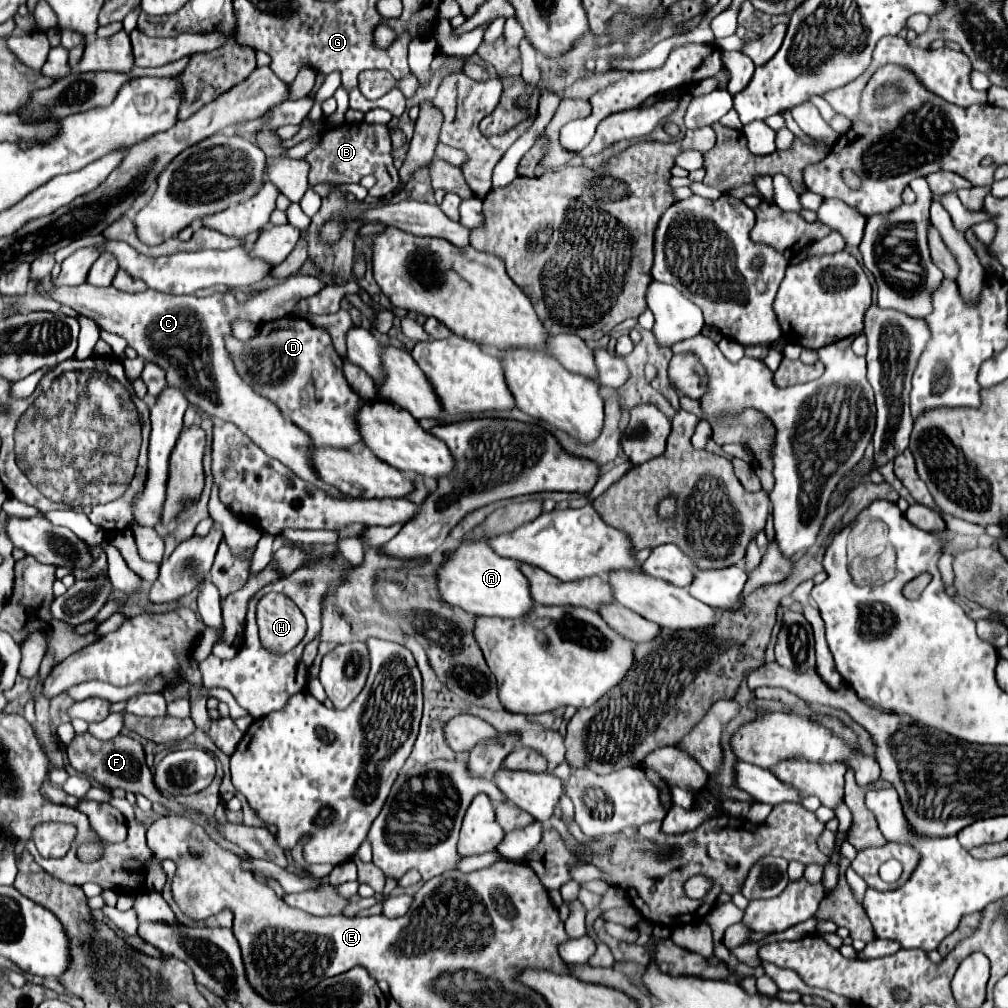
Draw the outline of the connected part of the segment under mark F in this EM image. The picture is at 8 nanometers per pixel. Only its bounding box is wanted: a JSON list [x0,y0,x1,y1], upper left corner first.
[67,733,179,811]

